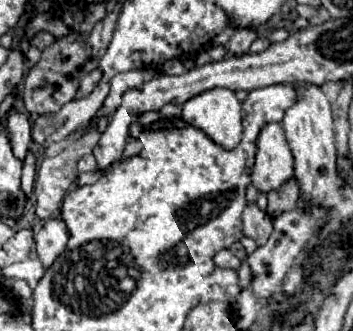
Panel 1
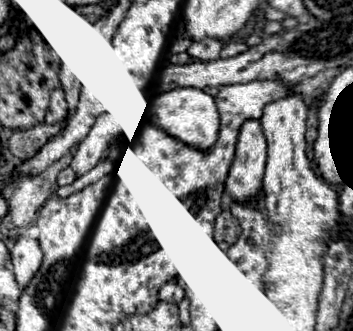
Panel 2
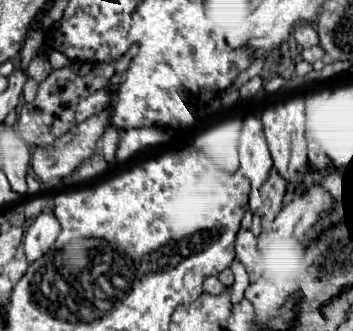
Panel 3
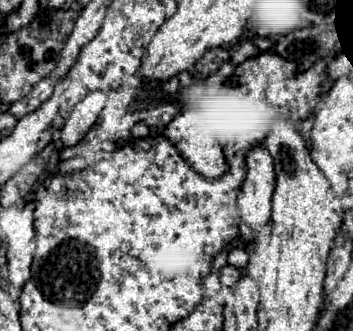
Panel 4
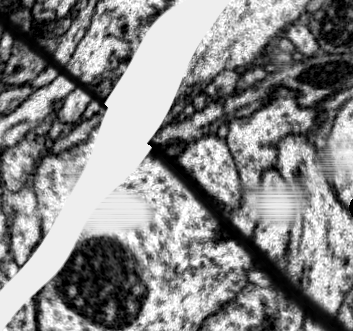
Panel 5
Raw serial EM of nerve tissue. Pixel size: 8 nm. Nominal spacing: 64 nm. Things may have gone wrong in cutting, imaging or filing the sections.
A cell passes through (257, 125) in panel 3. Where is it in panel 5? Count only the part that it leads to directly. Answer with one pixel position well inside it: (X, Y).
(272, 233)

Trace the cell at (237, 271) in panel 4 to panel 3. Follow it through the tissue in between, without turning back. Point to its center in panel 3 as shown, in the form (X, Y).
(212, 285)

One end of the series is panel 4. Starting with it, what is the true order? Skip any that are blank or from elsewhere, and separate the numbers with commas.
4, 5, 2, 1, 3

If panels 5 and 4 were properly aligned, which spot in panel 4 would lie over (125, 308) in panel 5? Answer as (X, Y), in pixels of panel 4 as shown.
(84, 289)

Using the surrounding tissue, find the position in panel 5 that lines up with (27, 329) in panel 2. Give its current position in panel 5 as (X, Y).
(44, 317)

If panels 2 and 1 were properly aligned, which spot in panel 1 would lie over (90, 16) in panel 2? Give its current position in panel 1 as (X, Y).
(94, 9)

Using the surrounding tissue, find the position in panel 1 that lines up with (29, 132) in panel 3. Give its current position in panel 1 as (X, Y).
(34, 104)

